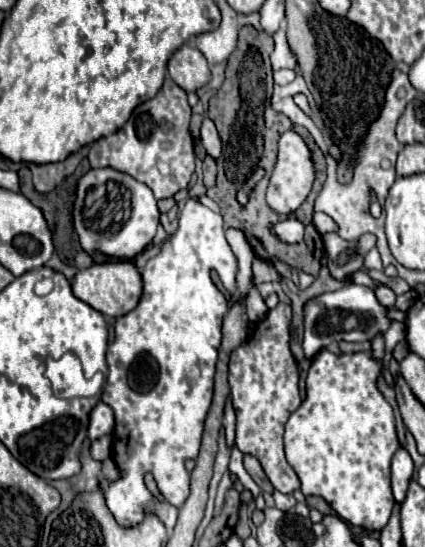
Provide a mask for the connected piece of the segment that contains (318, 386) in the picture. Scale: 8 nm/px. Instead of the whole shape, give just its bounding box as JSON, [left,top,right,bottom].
[285,351,399,531]

